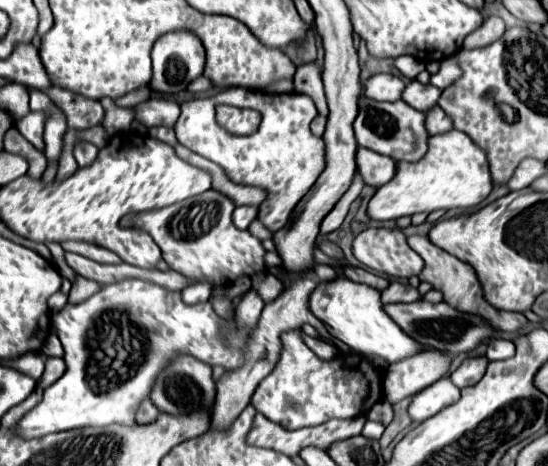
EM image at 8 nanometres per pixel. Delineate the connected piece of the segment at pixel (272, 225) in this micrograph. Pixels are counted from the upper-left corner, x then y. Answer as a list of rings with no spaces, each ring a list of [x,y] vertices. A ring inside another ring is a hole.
[[[229,88],[211,98],[197,98],[183,102],[181,116],[175,122],[177,140],[189,150],[219,164],[225,174],[237,184],[259,186],[267,190],[269,198],[259,208],[259,220],[271,230],[281,230],[297,202],[309,192],[319,174],[325,170],[325,142],[311,134],[309,124],[317,116],[315,102],[307,94],[265,94],[251,88]],[[217,104],[241,104],[263,114],[261,126],[251,136],[233,136],[215,122]]]

